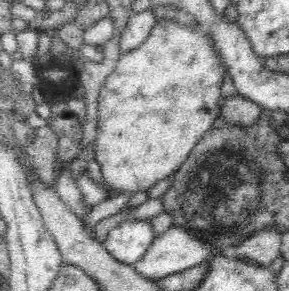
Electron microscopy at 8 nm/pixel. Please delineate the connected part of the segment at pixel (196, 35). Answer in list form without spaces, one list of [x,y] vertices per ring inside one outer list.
[[[158,19],[143,43],[120,53],[115,69],[101,85],[98,127],[93,141],[95,158],[111,193],[146,191],[181,167],[191,149],[213,128],[217,115],[220,115],[223,67],[222,58],[200,28],[183,26],[175,20]]]

